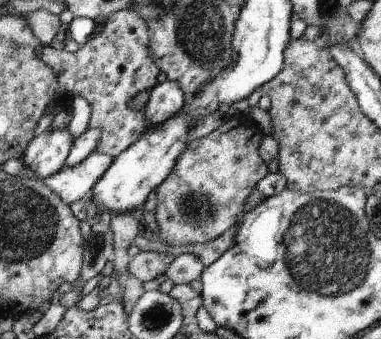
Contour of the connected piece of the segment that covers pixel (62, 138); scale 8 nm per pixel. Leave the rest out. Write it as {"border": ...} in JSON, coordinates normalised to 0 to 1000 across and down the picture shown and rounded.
{"border":[[[176,378],[115,386],[92,398],[58,466],[94,525],[126,528],[152,513],[173,487],[192,428],[189,398]]]}

